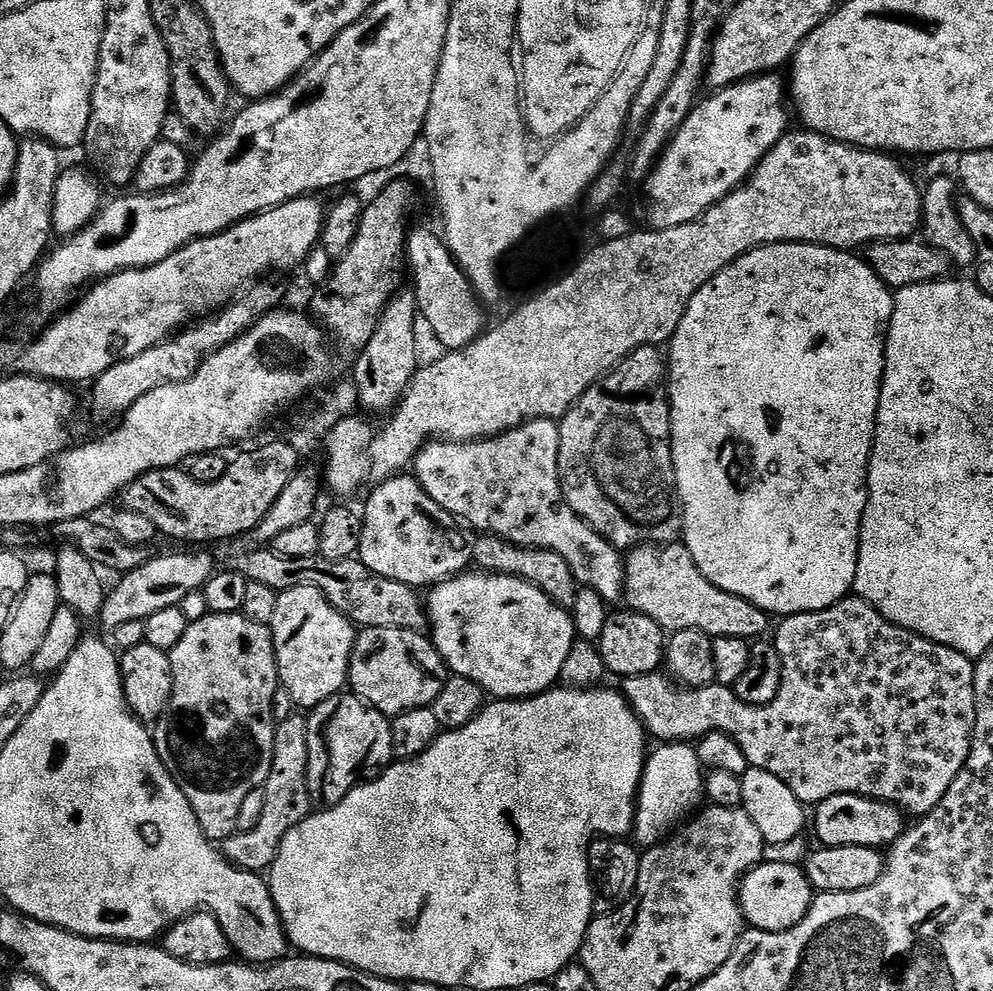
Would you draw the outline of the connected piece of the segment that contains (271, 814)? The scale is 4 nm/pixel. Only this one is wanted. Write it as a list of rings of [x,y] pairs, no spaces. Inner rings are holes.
[[[293,714],[276,725],[274,758],[263,787],[266,803],[262,806],[258,826],[254,826],[254,830],[237,832],[223,841],[224,859],[241,872],[267,873],[278,858],[286,834],[290,834],[290,830],[294,830],[294,826],[302,823],[313,811],[312,795],[308,789],[308,722],[299,715]]]

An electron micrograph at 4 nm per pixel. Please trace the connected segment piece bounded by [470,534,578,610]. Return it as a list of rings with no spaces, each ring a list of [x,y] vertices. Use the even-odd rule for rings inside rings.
[[[480,534],[475,538],[477,540],[473,539],[470,544],[472,564],[479,571],[522,578],[538,586],[538,590],[542,590],[542,594],[546,594],[546,598],[550,598],[558,607],[570,610],[574,606],[574,598],[578,591],[574,570],[570,570],[570,566],[566,566],[566,562],[558,554],[541,548],[523,548],[514,542],[506,542],[502,538],[487,534]]]

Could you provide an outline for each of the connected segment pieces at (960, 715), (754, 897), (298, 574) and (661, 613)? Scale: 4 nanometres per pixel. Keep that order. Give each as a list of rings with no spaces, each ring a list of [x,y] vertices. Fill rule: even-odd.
[[[852,594],[847,598],[839,600],[834,606],[817,612],[803,612],[793,616],[783,617],[779,621],[780,632],[784,636],[792,636],[792,640],[779,641],[776,644],[778,654],[782,658],[782,686],[774,698],[774,702],[754,706],[742,702],[735,691],[727,684],[707,684],[701,688],[689,688],[681,686],[671,675],[657,670],[650,674],[638,674],[637,676],[626,676],[622,680],[622,691],[625,700],[634,710],[634,714],[644,725],[647,735],[660,742],[696,742],[701,736],[711,732],[725,732],[738,746],[742,746],[742,754],[746,754],[749,765],[762,770],[770,770],[794,794],[805,806],[821,804],[826,798],[834,798],[838,794],[859,794],[871,800],[883,800],[885,804],[899,806],[909,817],[919,818],[925,816],[942,798],[946,798],[946,790],[958,778],[958,774],[966,766],[966,758],[970,754],[970,742],[974,734],[974,714],[976,703],[974,702],[974,678],[976,677],[976,666],[973,657],[962,654],[950,646],[942,646],[933,640],[922,638],[910,630],[900,628],[892,624],[878,610],[870,607],[865,600]]]
[[[761,862],[740,882],[740,909],[749,929],[757,928],[763,932],[790,930],[806,918],[813,899],[813,886],[800,864]]]
[[[256,546],[245,556],[240,556],[234,564],[235,571],[243,574],[245,578],[254,582],[262,582],[262,586],[270,586],[270,590],[275,592],[285,592],[294,590],[298,586],[314,586],[338,610],[345,618],[351,620],[357,629],[366,628],[389,628],[390,630],[414,630],[424,632],[429,627],[428,614],[425,601],[421,593],[409,584],[394,582],[394,578],[382,578],[382,574],[374,574],[364,563],[358,559],[343,560],[342,562],[330,562],[321,556],[311,556],[310,558],[282,558],[274,554],[271,547]]]
[[[682,542],[641,544],[629,551],[624,556],[624,600],[631,611],[654,618],[669,633],[698,630],[713,638],[742,638],[752,642],[763,637],[760,635],[770,621],[769,613],[754,606],[754,602],[746,602],[746,598],[738,598],[711,584]]]

